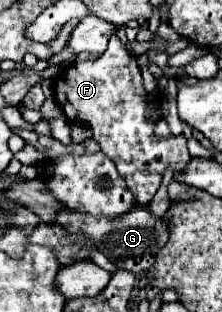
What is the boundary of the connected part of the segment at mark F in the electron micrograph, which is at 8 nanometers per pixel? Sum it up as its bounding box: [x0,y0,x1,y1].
[55,33,191,205]

